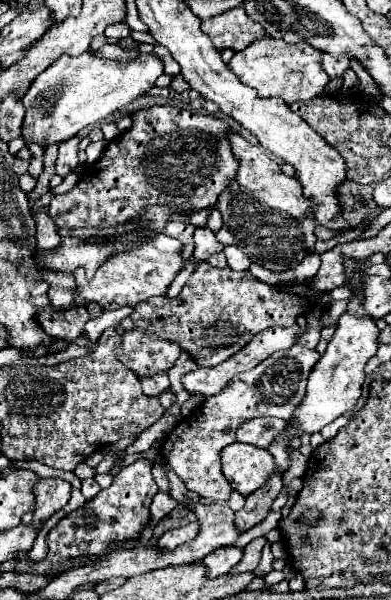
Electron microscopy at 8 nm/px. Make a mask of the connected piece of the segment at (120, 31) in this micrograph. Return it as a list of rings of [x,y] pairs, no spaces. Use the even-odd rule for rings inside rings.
[[[117,22],[117,24],[113,24],[113,26],[107,26],[105,36],[107,36],[107,38],[113,38],[113,40],[121,40],[121,38],[131,36],[131,28],[129,28],[127,22]]]

